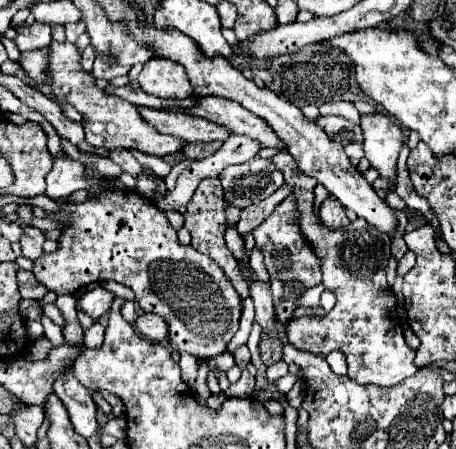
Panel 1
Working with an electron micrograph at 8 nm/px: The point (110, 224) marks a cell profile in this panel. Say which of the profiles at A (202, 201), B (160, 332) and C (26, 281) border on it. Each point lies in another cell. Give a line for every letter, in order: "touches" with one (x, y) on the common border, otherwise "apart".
A: touches (220, 268)
B: touches (163, 319)
C: touches (39, 281)

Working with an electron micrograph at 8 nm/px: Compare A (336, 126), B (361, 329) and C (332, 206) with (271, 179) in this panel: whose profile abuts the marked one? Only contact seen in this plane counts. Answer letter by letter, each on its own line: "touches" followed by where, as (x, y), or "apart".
A: apart
B: touches (278, 169)
C: apart

